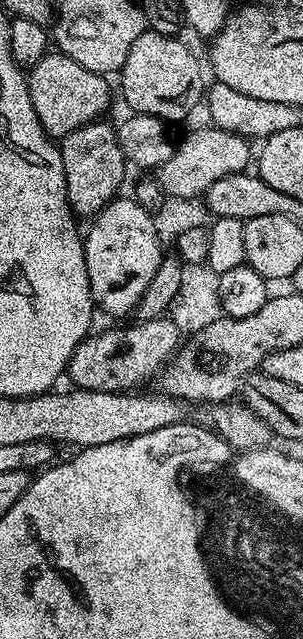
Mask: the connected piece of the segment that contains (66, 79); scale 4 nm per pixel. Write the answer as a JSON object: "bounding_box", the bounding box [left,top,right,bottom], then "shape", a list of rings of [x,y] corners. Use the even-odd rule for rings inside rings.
{"bounding_box":[27,49,111,137],"shape":[[[51,49],[41,57],[41,61],[37,61],[37,65],[30,67],[27,88],[33,109],[47,134],[62,137],[106,116],[103,114],[111,103],[111,87],[107,81],[96,71],[85,69],[85,65],[77,65],[77,61],[62,51]]]}

